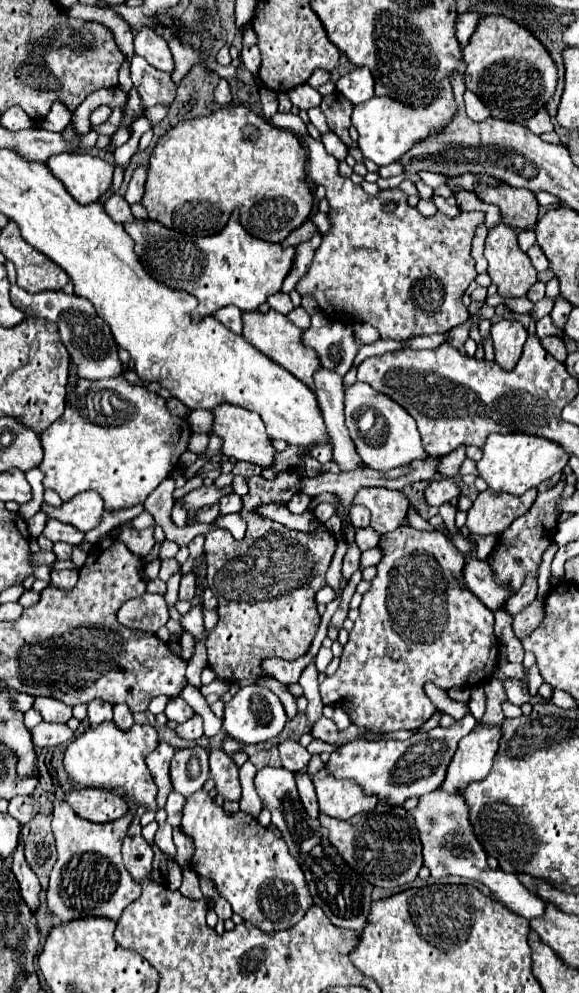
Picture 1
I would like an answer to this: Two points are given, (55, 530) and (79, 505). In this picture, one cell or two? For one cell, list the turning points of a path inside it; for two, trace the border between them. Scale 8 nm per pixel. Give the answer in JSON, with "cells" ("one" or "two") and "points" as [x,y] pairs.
{"cells":"two","points":[[49,518],[56,518],[57,520],[60,520],[60,522],[65,522],[66,524],[75,526],[78,530],[80,530],[80,532],[85,533]]}

